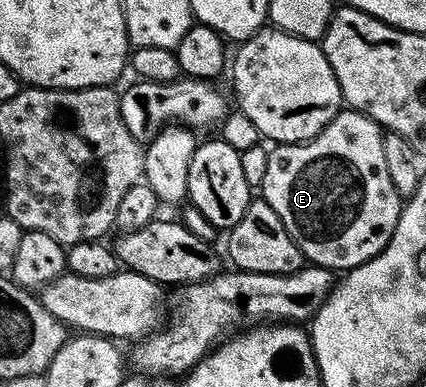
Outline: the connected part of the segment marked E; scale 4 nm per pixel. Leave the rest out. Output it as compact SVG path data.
M344 108L313 139L296 145L276 144L270 150L262 200L277 211L285 231L310 264L332 271L356 269L389 243L401 198L389 179L383 134L376 121Z

